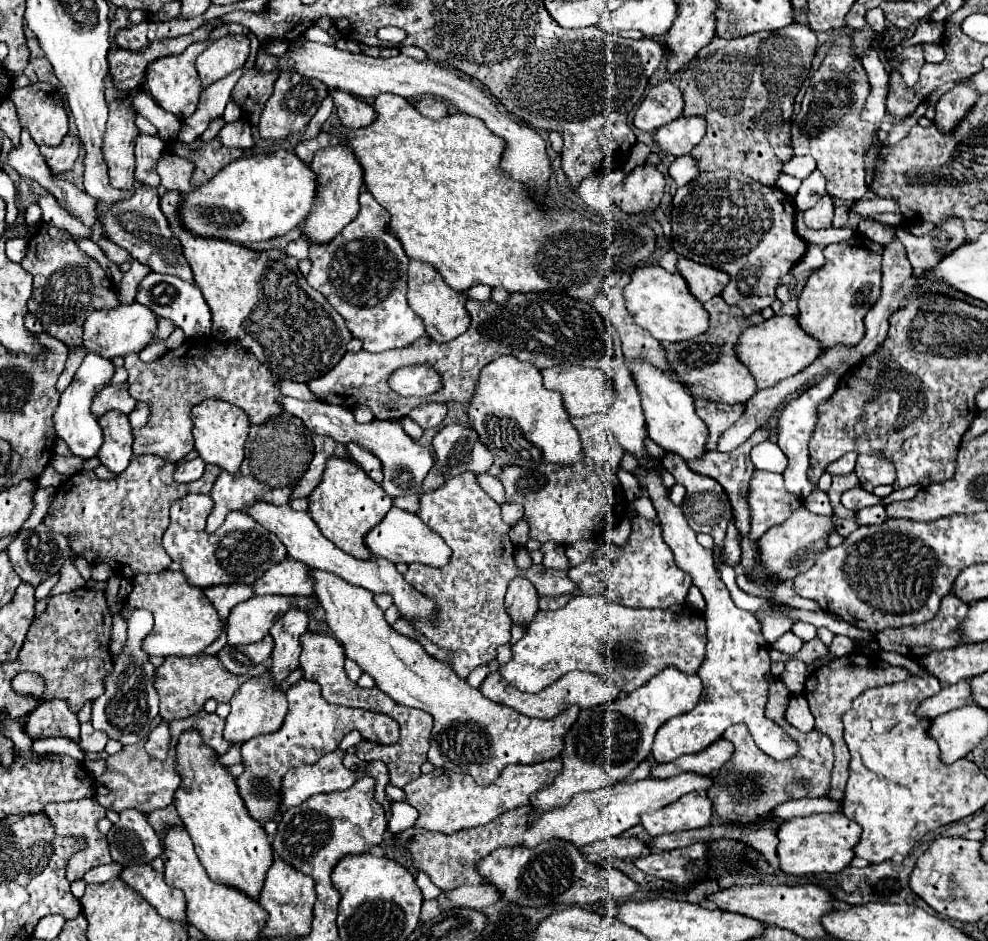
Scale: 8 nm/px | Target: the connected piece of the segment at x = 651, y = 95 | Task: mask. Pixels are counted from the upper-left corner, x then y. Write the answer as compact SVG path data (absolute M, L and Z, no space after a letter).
M663 81L649 89L647 97L639 105L633 125L641 131L657 131L659 127L671 123L683 113L683 97L675 83Z

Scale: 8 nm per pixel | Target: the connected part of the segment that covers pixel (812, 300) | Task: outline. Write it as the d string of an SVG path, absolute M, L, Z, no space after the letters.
M859 239L859 245L825 247L825 265L811 273L803 293L799 295L797 321L805 333L821 343L821 349L833 349L835 345L853 347L863 339L863 317L875 305L881 291L881 245Z

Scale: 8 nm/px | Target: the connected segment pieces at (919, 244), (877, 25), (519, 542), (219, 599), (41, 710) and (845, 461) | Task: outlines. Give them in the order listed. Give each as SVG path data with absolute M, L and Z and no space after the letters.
M941 221L925 237L905 237L905 229L897 227L897 237L907 249L913 277L917 279L965 241L961 221Z
M869 9L865 13L865 18L871 29L875 29L877 33L883 33L887 37L887 33L885 33L885 17L883 17L881 9Z
M523 519L515 527L511 527L511 531L509 531L509 537L517 547L525 547L525 543L529 539L527 535L529 535L529 525Z
M211 585L209 589L203 589L203 593L209 597L209 601L215 605L215 609L221 613L221 619L226 625L229 611L241 603L241 601L247 601L249 597L253 597L253 589L249 585Z
M61 699L43 701L29 713L23 731L31 739L43 737L65 737L65 739L79 739L79 721L77 715L69 711L67 703Z
M847 453L847 455L843 455L841 459L837 459L835 463L831 463L825 471L829 471L831 475L843 475L843 473L849 473L849 471L853 471L853 467L855 467L855 459L857 459L855 453Z

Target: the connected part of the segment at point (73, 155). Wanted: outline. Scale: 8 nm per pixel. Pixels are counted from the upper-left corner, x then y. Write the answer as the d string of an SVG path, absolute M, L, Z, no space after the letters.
M65 135L61 145L41 147L41 155L45 157L47 165L53 169L53 175L59 175L59 173L69 171L75 165L79 157L79 149L81 149L81 141L73 135Z

